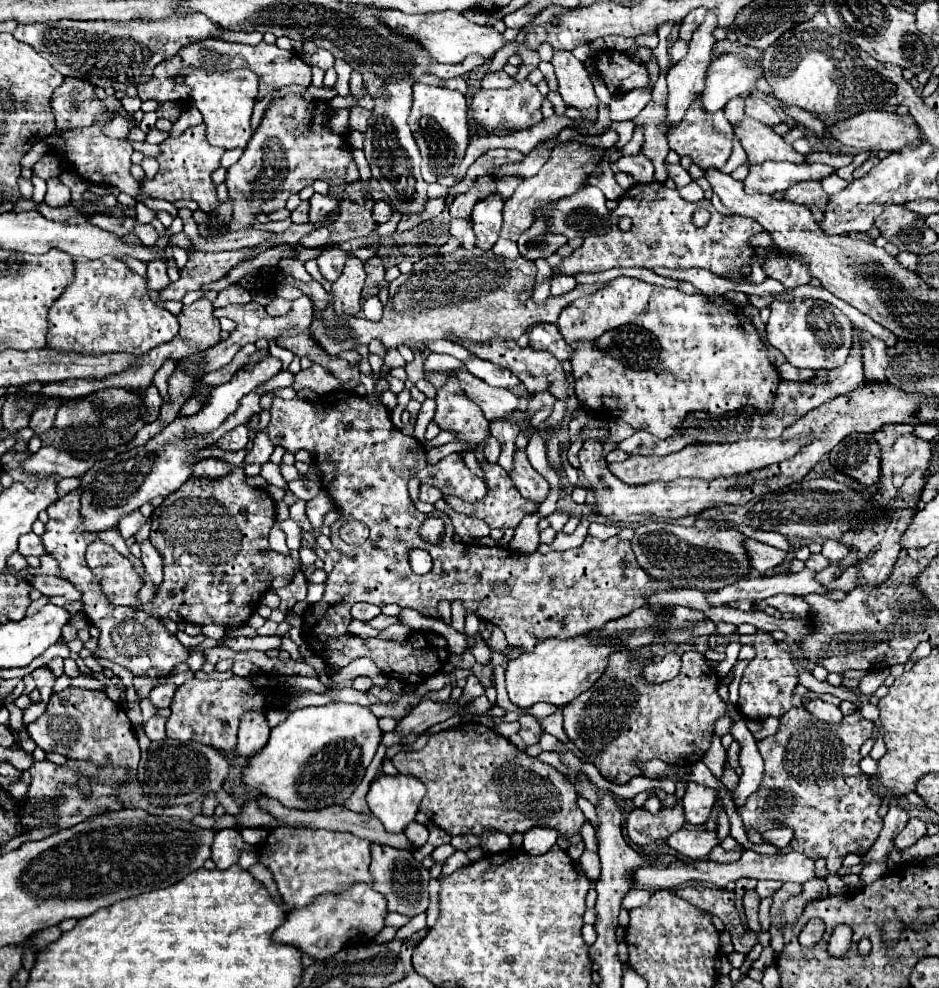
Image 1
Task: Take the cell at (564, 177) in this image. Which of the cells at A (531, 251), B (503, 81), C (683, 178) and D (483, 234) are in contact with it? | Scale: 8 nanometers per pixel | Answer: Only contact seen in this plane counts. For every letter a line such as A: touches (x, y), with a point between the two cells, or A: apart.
A: touches (524, 230)
B: apart
C: apart
D: touches (502, 219)

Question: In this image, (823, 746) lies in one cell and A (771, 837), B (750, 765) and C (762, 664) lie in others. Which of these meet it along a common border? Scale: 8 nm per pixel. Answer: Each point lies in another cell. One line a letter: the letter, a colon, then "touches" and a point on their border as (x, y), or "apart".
A: touches (782, 827)
B: touches (761, 779)
C: touches (789, 710)

